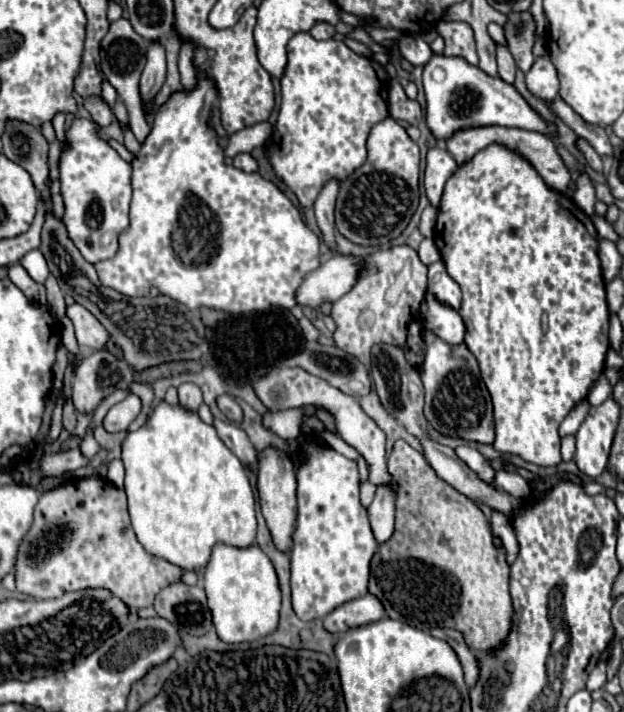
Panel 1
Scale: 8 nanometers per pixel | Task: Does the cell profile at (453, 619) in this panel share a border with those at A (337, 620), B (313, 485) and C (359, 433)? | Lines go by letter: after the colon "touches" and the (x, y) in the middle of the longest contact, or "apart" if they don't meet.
A: touches (379, 602)
B: touches (369, 567)
C: touches (389, 471)

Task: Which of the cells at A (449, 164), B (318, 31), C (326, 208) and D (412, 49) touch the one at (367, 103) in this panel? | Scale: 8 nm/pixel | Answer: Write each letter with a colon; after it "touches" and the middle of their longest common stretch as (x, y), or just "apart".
A: apart
B: touches (317, 39)
C: touches (321, 189)
D: apart

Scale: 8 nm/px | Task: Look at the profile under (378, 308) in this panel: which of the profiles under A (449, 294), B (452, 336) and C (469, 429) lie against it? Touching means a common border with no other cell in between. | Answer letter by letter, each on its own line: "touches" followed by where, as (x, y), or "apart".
A: touches (426, 279)
B: touches (421, 311)
C: touches (425, 348)

